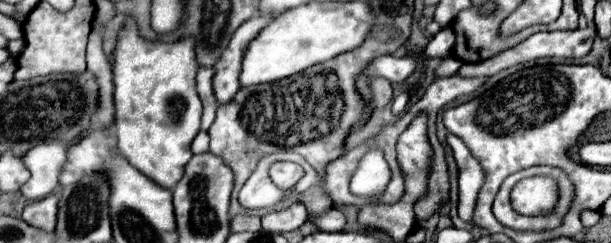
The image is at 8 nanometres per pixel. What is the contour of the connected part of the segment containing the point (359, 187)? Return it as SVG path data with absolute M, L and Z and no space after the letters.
M372 150L360 160L358 172L354 172L350 180L350 190L358 196L376 196L386 190L390 178L392 178L392 170L384 160L382 152Z

